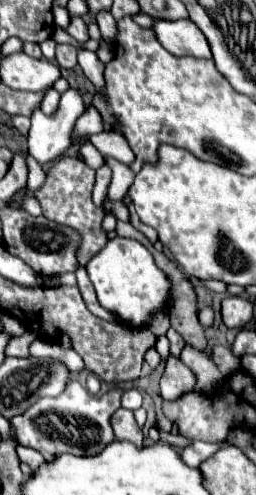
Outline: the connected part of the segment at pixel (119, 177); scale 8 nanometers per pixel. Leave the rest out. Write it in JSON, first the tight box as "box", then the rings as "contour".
{"box":[105,157,135,201],"contour":[[[105,157],[105,163],[113,169],[113,179],[111,179],[111,185],[109,185],[109,193],[107,193],[107,195],[109,195],[109,199],[113,199],[113,201],[121,201],[121,199],[127,195],[131,183],[133,183],[133,179],[135,179],[135,175],[133,175],[133,171],[131,171],[127,165],[119,163],[117,159]]]}

